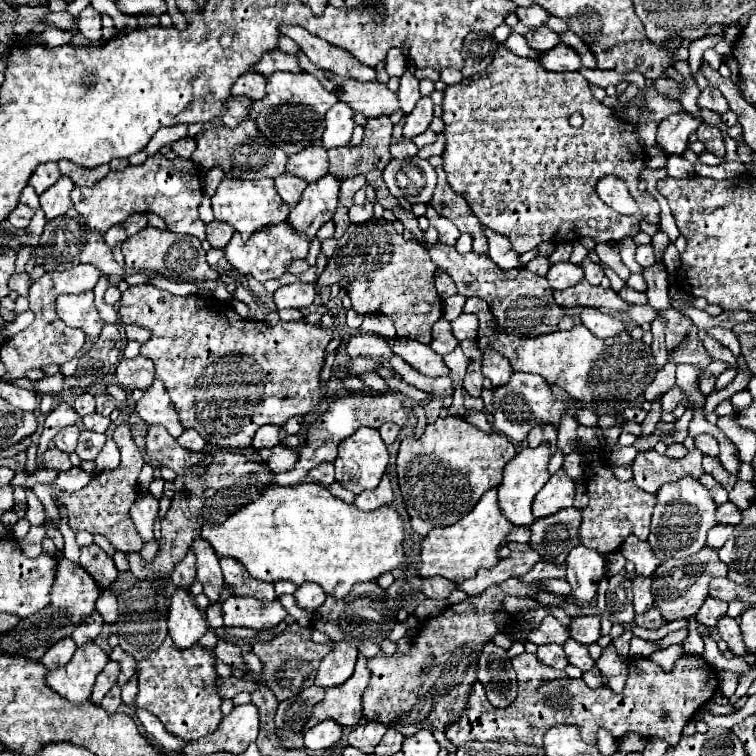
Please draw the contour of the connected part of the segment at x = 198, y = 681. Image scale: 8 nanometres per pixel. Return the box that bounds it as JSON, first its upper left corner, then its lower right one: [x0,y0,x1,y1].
[135,638,223,742]

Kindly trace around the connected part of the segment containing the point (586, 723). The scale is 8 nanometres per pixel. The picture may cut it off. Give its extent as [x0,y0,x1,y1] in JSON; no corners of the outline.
[445,654,717,746]

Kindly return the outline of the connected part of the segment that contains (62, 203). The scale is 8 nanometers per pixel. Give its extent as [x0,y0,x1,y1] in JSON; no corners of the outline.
[39,176,73,220]

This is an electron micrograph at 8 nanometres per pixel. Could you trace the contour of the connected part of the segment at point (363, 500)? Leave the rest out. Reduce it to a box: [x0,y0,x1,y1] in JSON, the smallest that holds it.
[355,474,393,512]

